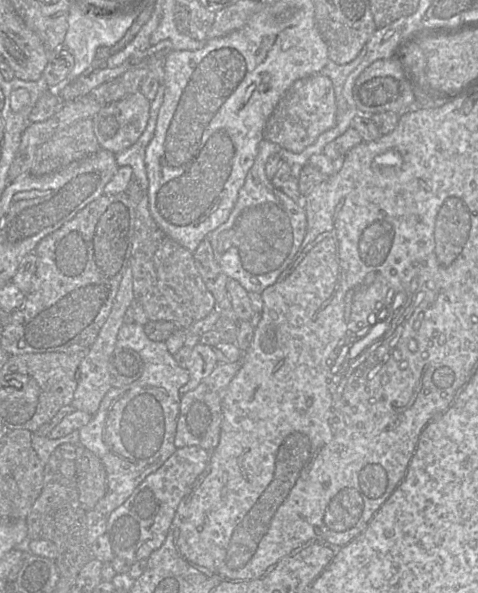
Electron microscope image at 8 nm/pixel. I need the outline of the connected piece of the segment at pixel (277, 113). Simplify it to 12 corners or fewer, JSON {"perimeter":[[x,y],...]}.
{"perimeter":[[297,80],[264,139],[301,153],[336,122],[332,81]]}

